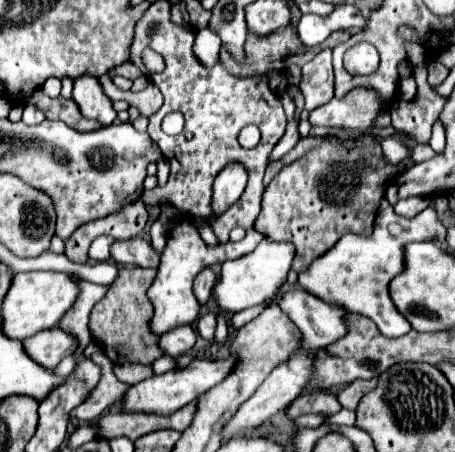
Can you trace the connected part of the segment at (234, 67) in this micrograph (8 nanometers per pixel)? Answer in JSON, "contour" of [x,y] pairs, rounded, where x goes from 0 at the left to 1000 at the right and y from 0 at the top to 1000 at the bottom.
{"contour":[[[629,55],[629,60],[602,69],[602,73],[589,77],[589,82],[567,82],[567,77],[558,77],[558,73],[545,69],[541,95],[536,95],[536,122],[541,122],[541,126],[536,126],[536,139],[523,139],[523,135],[497,113],[499,108],[492,100],[488,100],[488,108],[484,108],[484,128],[492,133],[497,150],[510,166],[558,166],[558,162],[585,162],[585,157],[629,157],[633,144],[637,144],[637,139],[651,139],[651,135],[655,135],[655,144],[668,144],[668,139],[677,139],[681,131],[690,131],[690,126],[699,122],[699,113],[708,113],[712,104],[721,104],[721,91],[716,91],[716,95],[703,95],[703,100],[695,100],[695,104],[673,104],[673,100],[659,91],[659,82],[655,82],[655,73],[646,69],[646,60],[642,60],[642,55]]]}

